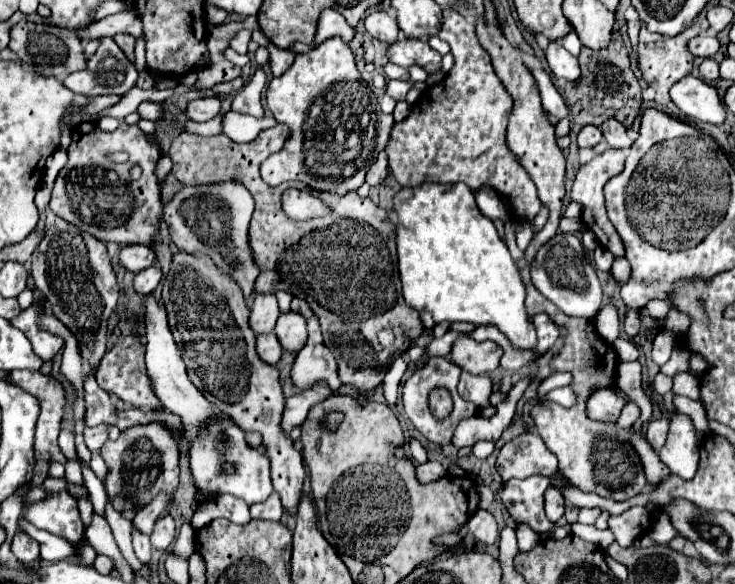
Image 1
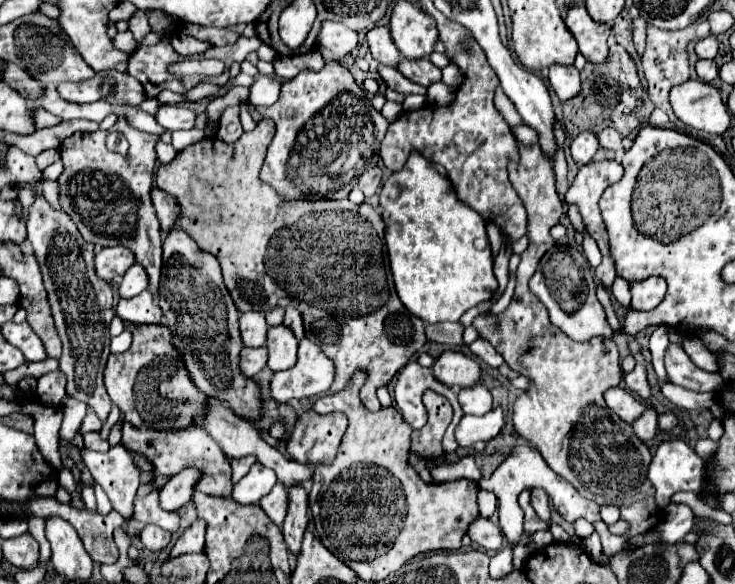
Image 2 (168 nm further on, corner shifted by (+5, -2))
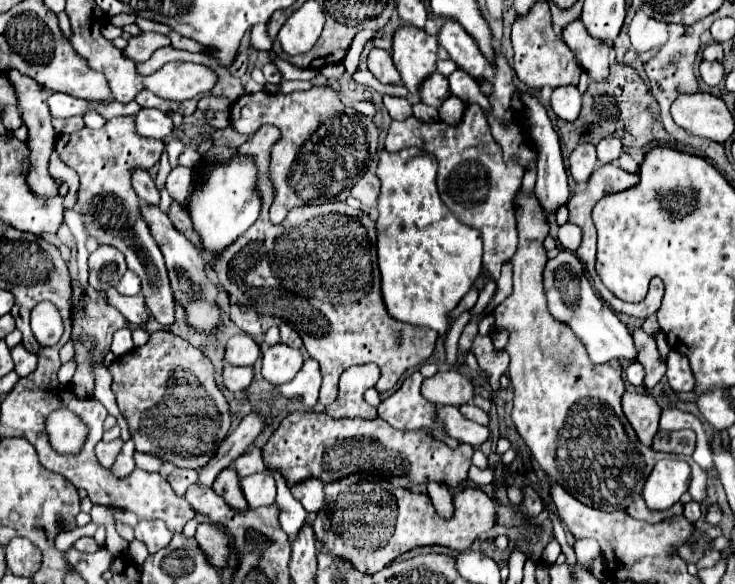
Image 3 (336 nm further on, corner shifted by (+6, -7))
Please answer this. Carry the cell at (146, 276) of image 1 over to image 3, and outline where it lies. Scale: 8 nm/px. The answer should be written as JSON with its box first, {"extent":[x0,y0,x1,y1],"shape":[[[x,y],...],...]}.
{"extent":[116,270,140,296],"shape":[[[126,270],[126,274],[122,276],[122,280],[118,282],[116,290],[118,290],[120,294],[124,294],[124,296],[134,296],[134,294],[140,292],[140,278],[138,278],[134,272]]]}

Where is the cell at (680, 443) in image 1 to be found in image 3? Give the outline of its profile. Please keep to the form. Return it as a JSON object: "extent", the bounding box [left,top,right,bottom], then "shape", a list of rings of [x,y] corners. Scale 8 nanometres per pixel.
{"extent":[642,460,690,510],"shape":[[[660,460],[648,476],[642,498],[650,510],[668,510],[690,486],[690,466],[682,460]]]}

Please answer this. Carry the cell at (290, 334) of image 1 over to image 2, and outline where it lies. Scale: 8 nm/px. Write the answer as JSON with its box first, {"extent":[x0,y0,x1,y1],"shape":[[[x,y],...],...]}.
{"extent":[267,325,297,371],"shape":[[[285,325],[269,329],[267,349],[269,349],[267,367],[273,371],[283,371],[287,367],[293,367],[297,361],[297,339],[293,331]]]}

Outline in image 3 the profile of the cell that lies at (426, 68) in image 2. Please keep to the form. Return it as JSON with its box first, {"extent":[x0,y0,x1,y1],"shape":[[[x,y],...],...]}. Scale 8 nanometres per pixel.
{"extent":[420,72,450,108],"shape":[[[434,72],[422,86],[420,86],[420,100],[428,106],[438,108],[446,98],[450,96],[450,88],[448,88],[448,80],[440,74]]]}

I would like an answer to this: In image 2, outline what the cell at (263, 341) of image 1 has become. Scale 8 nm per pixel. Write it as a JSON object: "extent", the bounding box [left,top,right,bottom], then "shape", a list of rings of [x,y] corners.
{"extent":[241,347,267,377],"shape":[[[245,347],[241,351],[241,371],[255,377],[267,365],[267,347]]]}

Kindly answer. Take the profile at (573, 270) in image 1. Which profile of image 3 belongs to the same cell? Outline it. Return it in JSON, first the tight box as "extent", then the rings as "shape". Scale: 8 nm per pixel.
{"extent":[544,258,638,364],"shape":[[[558,258],[558,260],[548,260],[544,270],[544,290],[552,316],[556,316],[560,322],[566,322],[576,332],[576,336],[580,336],[592,362],[604,364],[614,358],[634,362],[638,358],[638,348],[634,344],[632,332],[626,328],[624,322],[620,322],[614,310],[610,310],[604,302],[600,304],[600,298],[596,296],[590,280],[584,274],[584,268],[580,266],[580,278],[578,278],[576,274],[572,274],[572,270],[566,270],[566,266],[568,264]]]}

